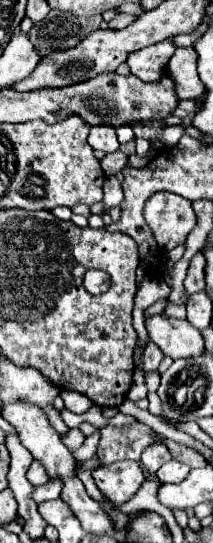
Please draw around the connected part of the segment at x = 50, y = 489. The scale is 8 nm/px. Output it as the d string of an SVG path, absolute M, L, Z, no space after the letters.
M52 478L48 484L34 488L32 498L34 498L36 502L44 502L44 500L56 500L56 498L60 498L60 490L62 490L62 482L60 482L58 478Z

